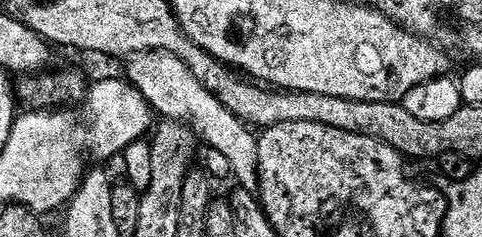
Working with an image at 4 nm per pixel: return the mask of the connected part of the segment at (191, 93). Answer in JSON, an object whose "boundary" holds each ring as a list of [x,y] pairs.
{"boundary":[[[149,50],[147,54],[133,55],[126,64],[125,77],[130,84],[134,85],[144,95],[155,115],[172,122],[185,122],[201,141],[203,138],[207,142],[205,145],[209,149],[219,150],[223,156],[228,156],[230,173],[235,179],[238,177],[237,185],[241,189],[257,191],[258,139],[255,131],[247,123],[239,120],[232,112],[228,112],[228,108],[224,108],[224,104],[220,104],[216,95],[204,89],[200,80],[196,80],[196,76],[192,76],[192,72],[188,68],[188,64],[184,64],[184,60],[180,60],[163,50]]]}

